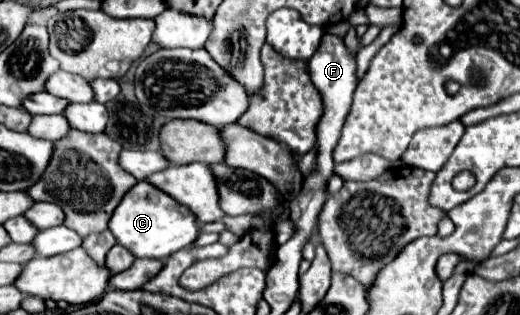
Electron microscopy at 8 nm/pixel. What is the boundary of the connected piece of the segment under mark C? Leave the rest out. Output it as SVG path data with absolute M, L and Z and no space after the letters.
M136 183L124 197L122 203L114 209L108 229L114 235L116 243L126 247L138 259L166 259L174 251L180 251L198 237L198 223L194 215L170 199L166 193L156 191L148 183Z

